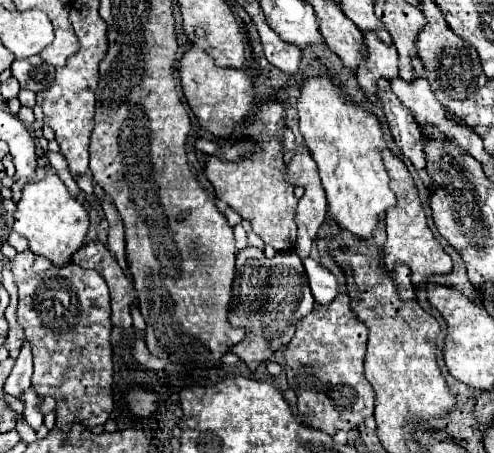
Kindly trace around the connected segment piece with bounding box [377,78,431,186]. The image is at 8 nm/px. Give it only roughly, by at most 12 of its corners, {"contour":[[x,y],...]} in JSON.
{"contour":[[381,78],[377,96],[383,104],[395,144],[413,162],[425,186],[419,124]]}

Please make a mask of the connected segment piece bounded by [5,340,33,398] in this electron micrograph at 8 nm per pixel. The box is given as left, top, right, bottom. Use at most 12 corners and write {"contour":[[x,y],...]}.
{"contour":[[23,342],[5,392],[19,398],[31,386],[31,342]]}

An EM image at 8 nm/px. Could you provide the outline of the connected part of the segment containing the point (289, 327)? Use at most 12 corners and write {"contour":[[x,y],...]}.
{"contour":[[295,252],[237,254],[229,352],[251,370],[289,344],[315,298]]}

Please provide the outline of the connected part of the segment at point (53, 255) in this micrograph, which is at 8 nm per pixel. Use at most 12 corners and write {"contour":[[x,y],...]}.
{"contour":[[57,174],[27,184],[13,230],[63,266],[83,246],[87,210]]}

